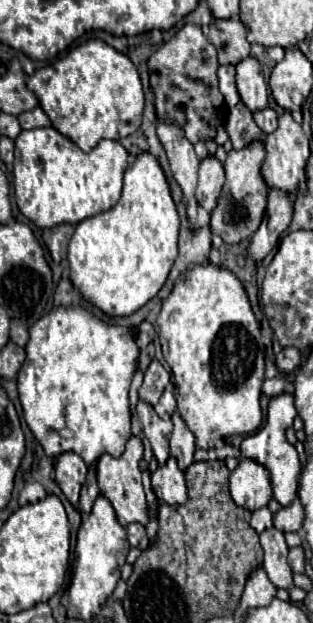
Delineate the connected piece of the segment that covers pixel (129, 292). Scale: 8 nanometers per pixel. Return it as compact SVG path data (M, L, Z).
M142 152L126 168L122 198L110 210L82 220L68 246L70 280L108 316L130 316L158 294L178 254L180 216L156 156Z

